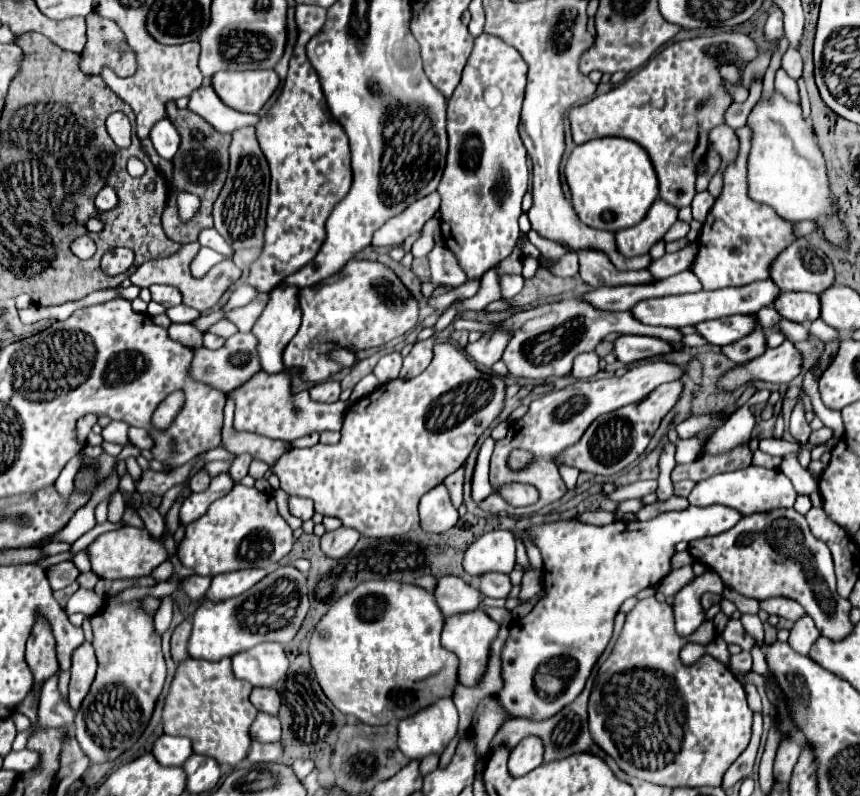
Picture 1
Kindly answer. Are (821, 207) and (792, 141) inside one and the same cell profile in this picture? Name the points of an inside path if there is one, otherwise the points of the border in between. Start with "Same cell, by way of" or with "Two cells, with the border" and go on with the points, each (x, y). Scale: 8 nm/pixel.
Same cell, by way of (799, 174)

